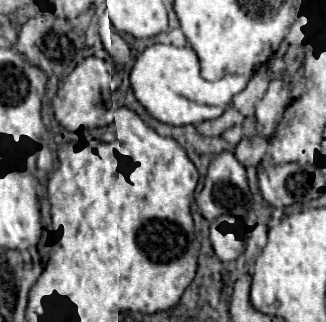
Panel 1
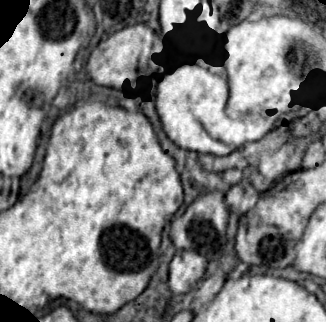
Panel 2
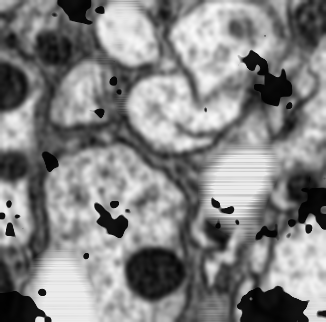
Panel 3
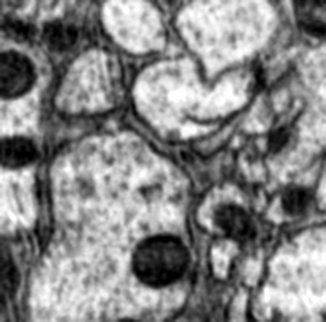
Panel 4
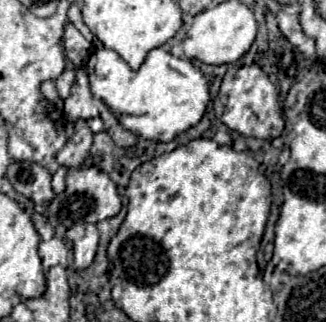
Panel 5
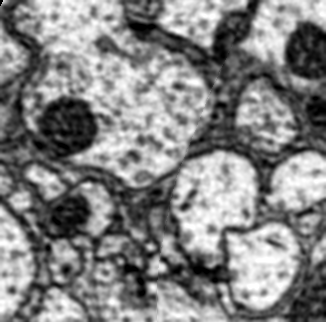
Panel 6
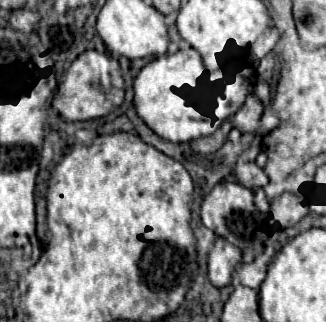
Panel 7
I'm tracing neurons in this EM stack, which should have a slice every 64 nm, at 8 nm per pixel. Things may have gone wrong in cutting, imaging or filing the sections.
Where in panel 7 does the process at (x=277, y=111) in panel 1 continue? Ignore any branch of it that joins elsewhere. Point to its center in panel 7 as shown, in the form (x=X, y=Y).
(x=247, y=119)

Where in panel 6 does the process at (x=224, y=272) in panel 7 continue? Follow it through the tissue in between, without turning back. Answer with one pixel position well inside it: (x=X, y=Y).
(x=48, y=186)

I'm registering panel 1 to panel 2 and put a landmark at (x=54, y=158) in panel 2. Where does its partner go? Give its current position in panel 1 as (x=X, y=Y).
(x=60, y=216)

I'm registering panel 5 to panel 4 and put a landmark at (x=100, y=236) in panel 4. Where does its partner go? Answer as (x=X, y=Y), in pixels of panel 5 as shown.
(x=208, y=248)

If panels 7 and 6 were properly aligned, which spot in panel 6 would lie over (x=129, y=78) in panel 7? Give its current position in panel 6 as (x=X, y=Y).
(x=255, y=156)

